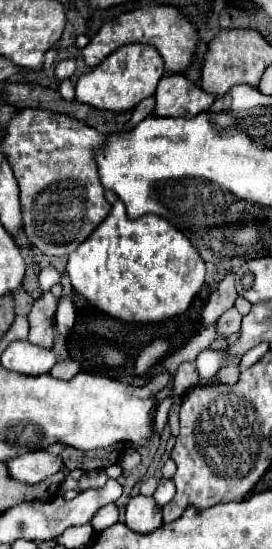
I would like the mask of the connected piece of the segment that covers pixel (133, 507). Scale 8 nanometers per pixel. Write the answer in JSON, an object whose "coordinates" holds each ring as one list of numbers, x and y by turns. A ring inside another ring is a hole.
{"coordinates":[[136,495,126,505,124,523,128,529,132,529,136,533,150,533,162,525,160,505,156,509,156,501,152,497]]}

